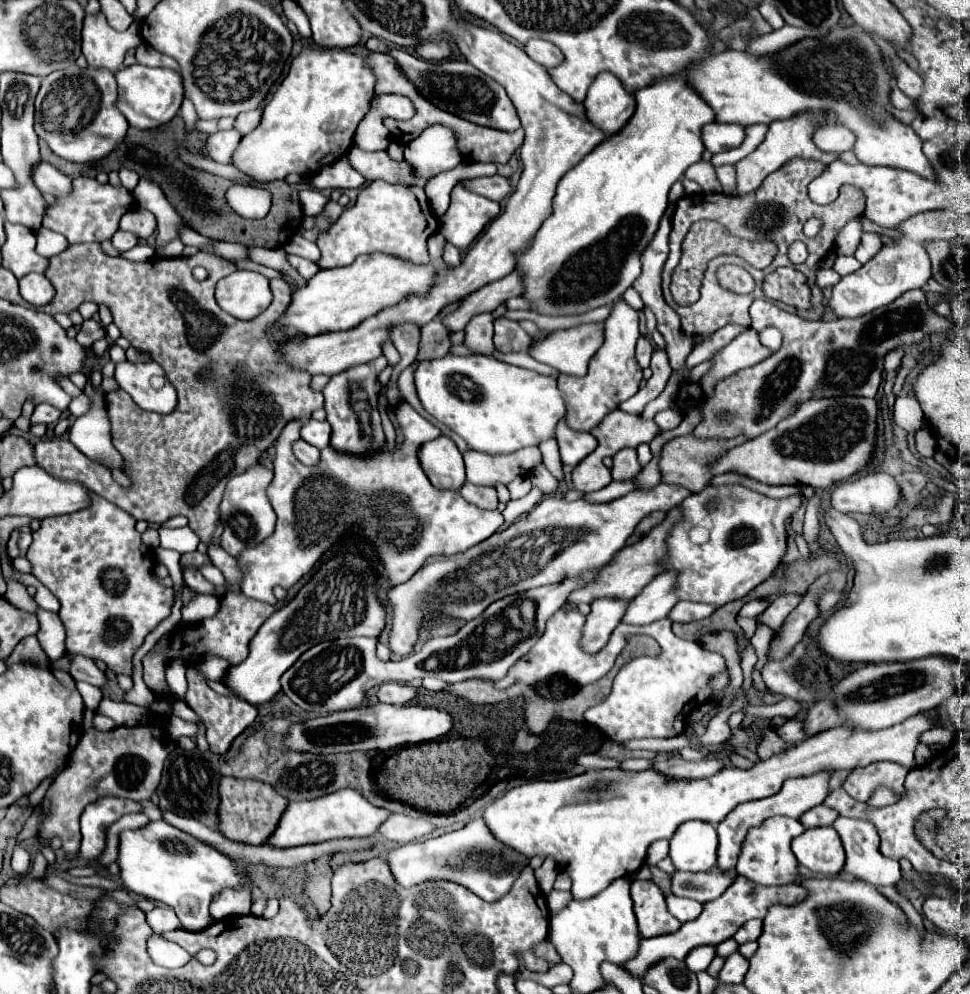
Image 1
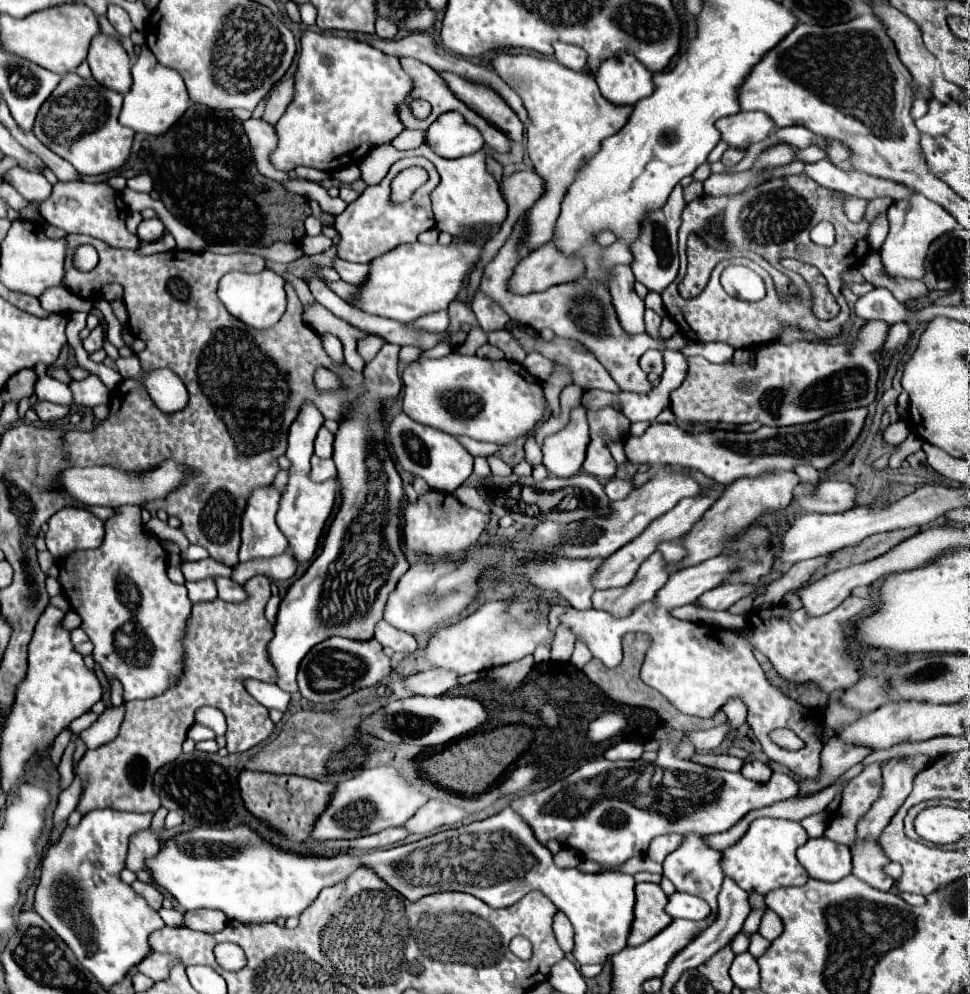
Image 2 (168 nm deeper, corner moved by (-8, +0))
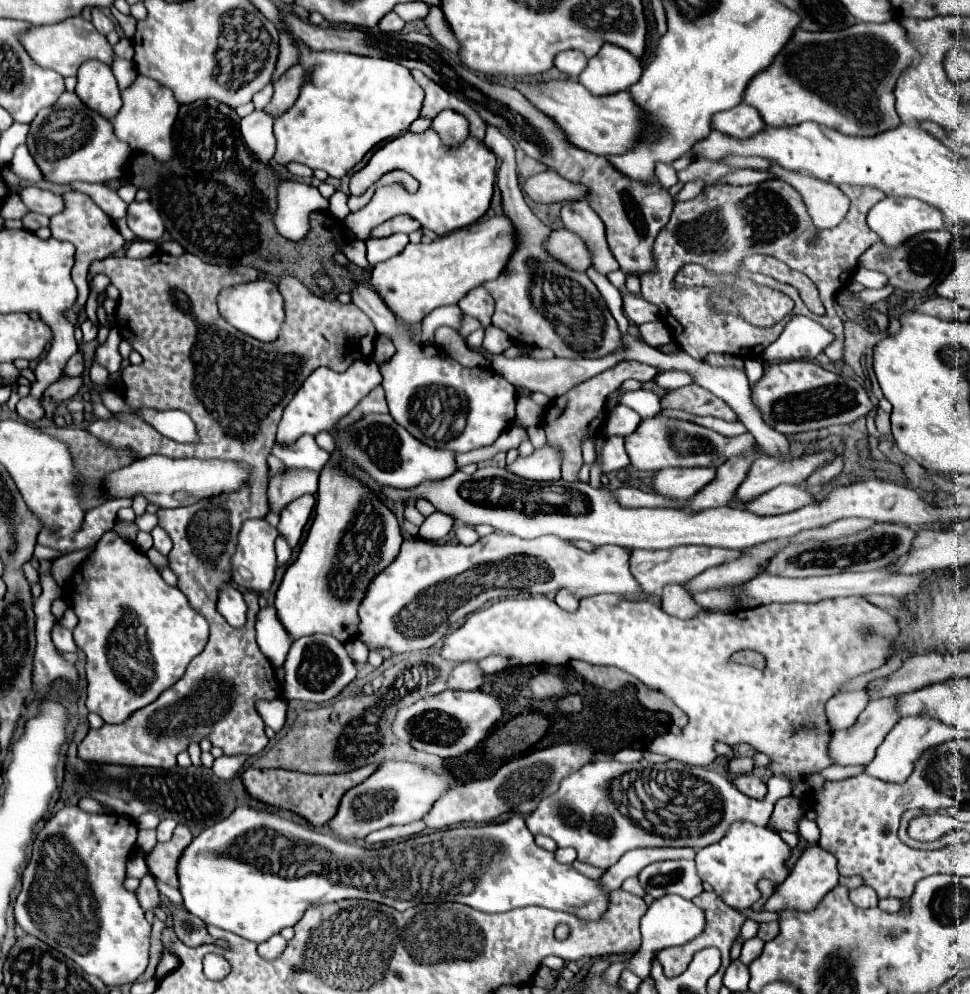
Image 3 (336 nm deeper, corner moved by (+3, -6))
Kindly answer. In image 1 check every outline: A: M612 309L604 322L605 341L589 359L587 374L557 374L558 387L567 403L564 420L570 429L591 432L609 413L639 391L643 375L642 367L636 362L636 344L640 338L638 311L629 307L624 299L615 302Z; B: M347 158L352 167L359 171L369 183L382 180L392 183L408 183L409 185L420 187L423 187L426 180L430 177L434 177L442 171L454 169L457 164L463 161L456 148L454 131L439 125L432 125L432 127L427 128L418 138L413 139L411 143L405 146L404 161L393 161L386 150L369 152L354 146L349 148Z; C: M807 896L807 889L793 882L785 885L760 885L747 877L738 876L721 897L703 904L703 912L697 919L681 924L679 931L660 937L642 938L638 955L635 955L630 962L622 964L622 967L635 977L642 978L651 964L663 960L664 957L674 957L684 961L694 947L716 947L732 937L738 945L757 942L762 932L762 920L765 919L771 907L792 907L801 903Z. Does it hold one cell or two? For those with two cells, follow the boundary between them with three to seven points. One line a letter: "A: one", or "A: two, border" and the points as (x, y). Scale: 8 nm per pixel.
A: one
B: two, border (404, 159), (411, 172), (416, 177), (425, 180)
C: two, border (761, 920), (759, 918), (747, 920), (734, 933), (734, 936)

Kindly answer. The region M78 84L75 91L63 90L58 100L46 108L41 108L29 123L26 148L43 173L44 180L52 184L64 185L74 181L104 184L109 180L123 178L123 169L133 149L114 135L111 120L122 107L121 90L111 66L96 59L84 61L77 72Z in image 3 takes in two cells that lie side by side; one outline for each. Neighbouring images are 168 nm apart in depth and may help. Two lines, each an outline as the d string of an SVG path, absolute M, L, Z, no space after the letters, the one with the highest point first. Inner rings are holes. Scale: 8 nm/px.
M96 59L84 61L77 72L75 93L88 108L112 120L122 107L121 90L111 66Z
M63 90L58 100L46 108L41 108L34 120L29 123L29 133L27 134L26 148L36 161L37 168L43 173L44 180L52 184L64 185L74 181L104 184L109 180L123 178L123 169L129 157L133 154L133 149L114 135L111 120L106 119L88 108L84 101L75 91Z

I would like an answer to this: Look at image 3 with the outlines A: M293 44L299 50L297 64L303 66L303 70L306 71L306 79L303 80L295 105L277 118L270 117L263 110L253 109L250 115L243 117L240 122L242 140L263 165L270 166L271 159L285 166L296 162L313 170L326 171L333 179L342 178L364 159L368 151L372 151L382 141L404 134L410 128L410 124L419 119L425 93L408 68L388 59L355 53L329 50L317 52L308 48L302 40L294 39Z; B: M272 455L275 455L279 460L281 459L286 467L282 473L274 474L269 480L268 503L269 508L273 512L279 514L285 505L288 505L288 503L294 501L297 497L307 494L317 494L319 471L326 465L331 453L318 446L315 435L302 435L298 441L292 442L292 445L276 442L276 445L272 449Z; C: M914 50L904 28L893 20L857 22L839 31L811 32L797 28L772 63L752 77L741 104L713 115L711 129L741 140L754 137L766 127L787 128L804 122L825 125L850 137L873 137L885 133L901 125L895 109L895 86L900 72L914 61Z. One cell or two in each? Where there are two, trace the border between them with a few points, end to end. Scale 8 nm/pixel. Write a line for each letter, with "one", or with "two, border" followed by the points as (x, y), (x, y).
A: two, border (275, 118), (272, 124), (272, 131), (276, 142), (273, 158)
B: two, border (286, 468), (303, 467), (318, 472)
C: two, border (741, 104), (749, 104), (766, 126)

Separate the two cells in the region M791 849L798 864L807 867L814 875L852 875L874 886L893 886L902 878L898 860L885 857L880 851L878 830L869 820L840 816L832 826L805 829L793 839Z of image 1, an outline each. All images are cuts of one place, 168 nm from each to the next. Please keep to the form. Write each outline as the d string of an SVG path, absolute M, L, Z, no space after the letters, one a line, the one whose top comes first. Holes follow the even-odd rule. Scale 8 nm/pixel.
M840 816L835 820L832 827L839 833L846 854L846 862L841 875L852 875L858 880L876 887L880 885L893 886L894 883L901 880L902 871L898 860L885 857L880 851L878 830L869 820Z
M832 826L805 829L793 839L791 849L798 864L807 867L814 875L839 876L845 866L843 842Z

